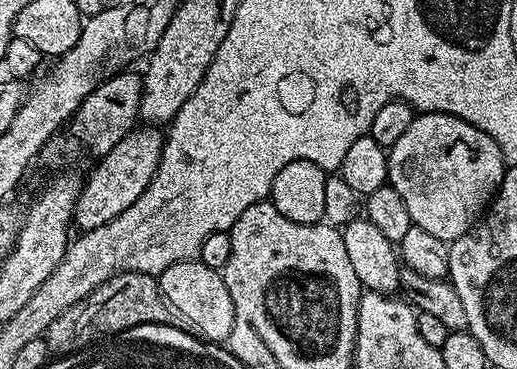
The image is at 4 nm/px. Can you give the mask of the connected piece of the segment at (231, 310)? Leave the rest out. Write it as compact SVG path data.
M199 259L177 260L159 274L159 280L163 295L197 324L202 339L216 343L228 339L235 323L235 303L231 303L231 291L227 291L227 283L218 270L207 267Z

